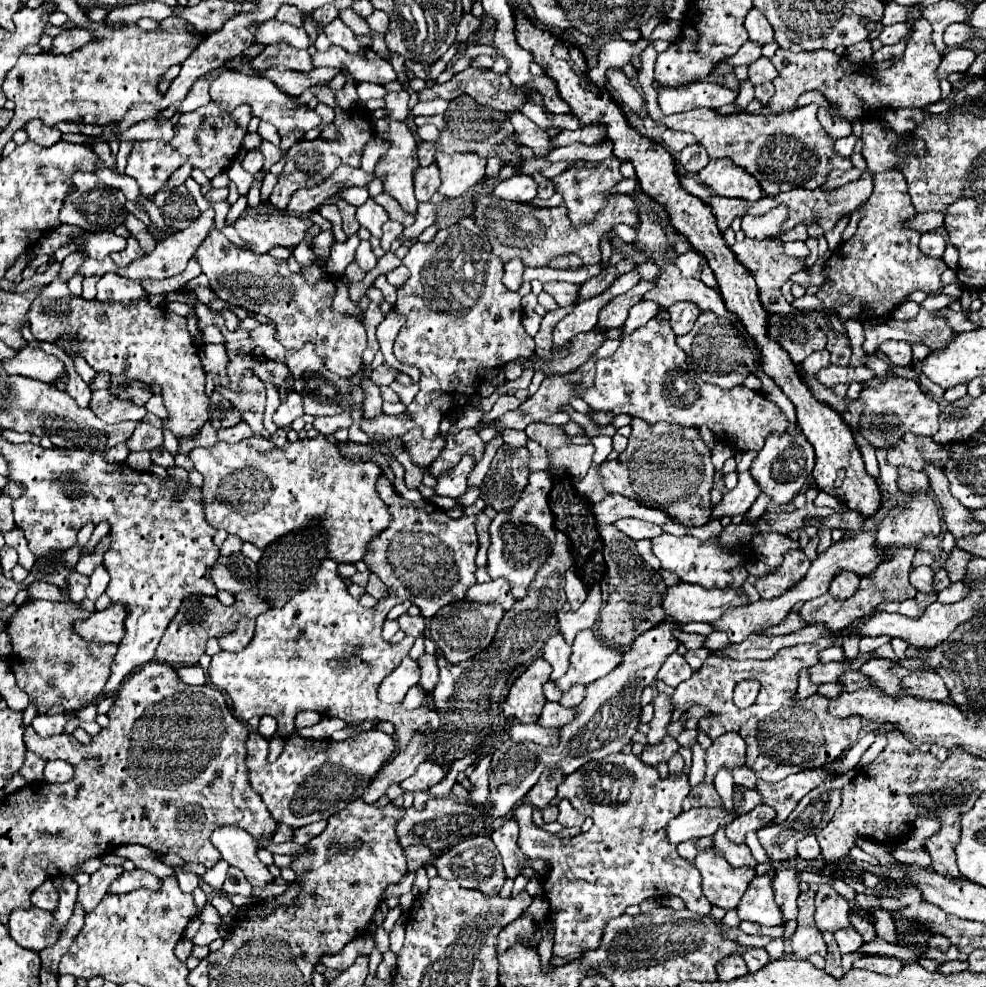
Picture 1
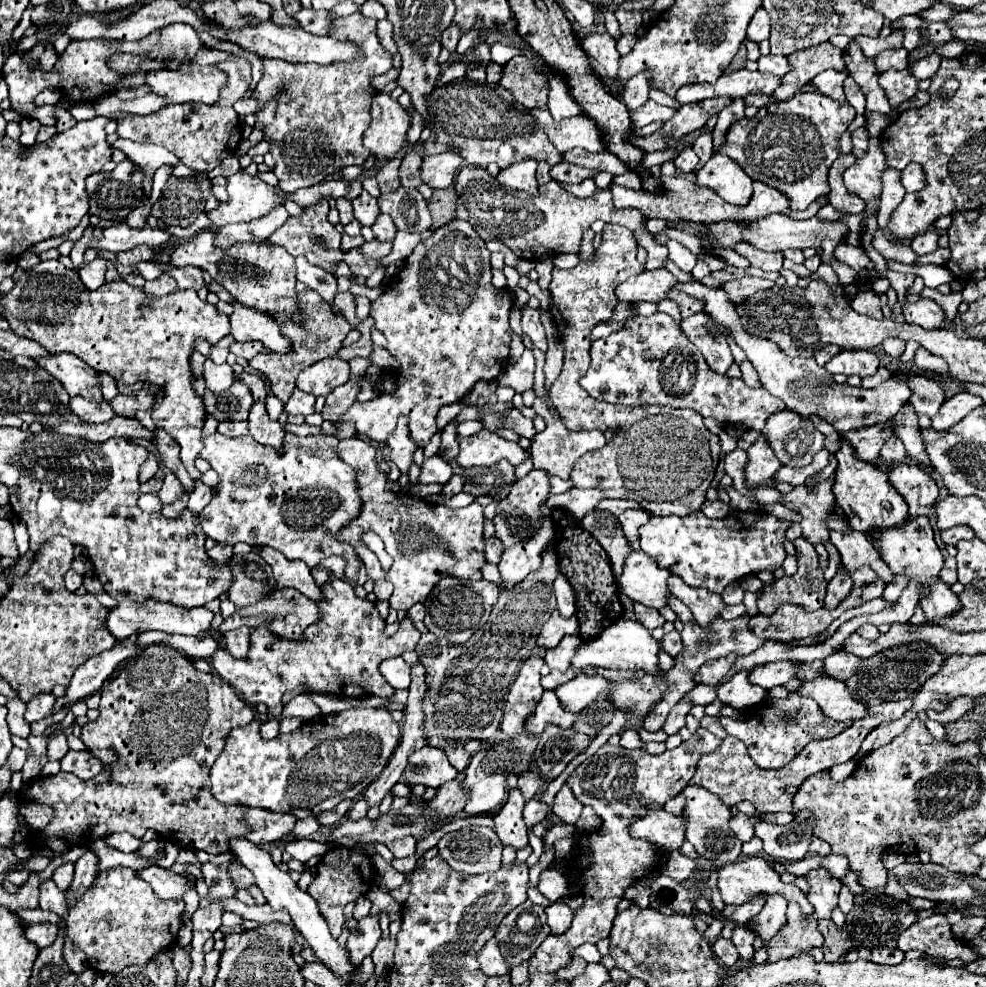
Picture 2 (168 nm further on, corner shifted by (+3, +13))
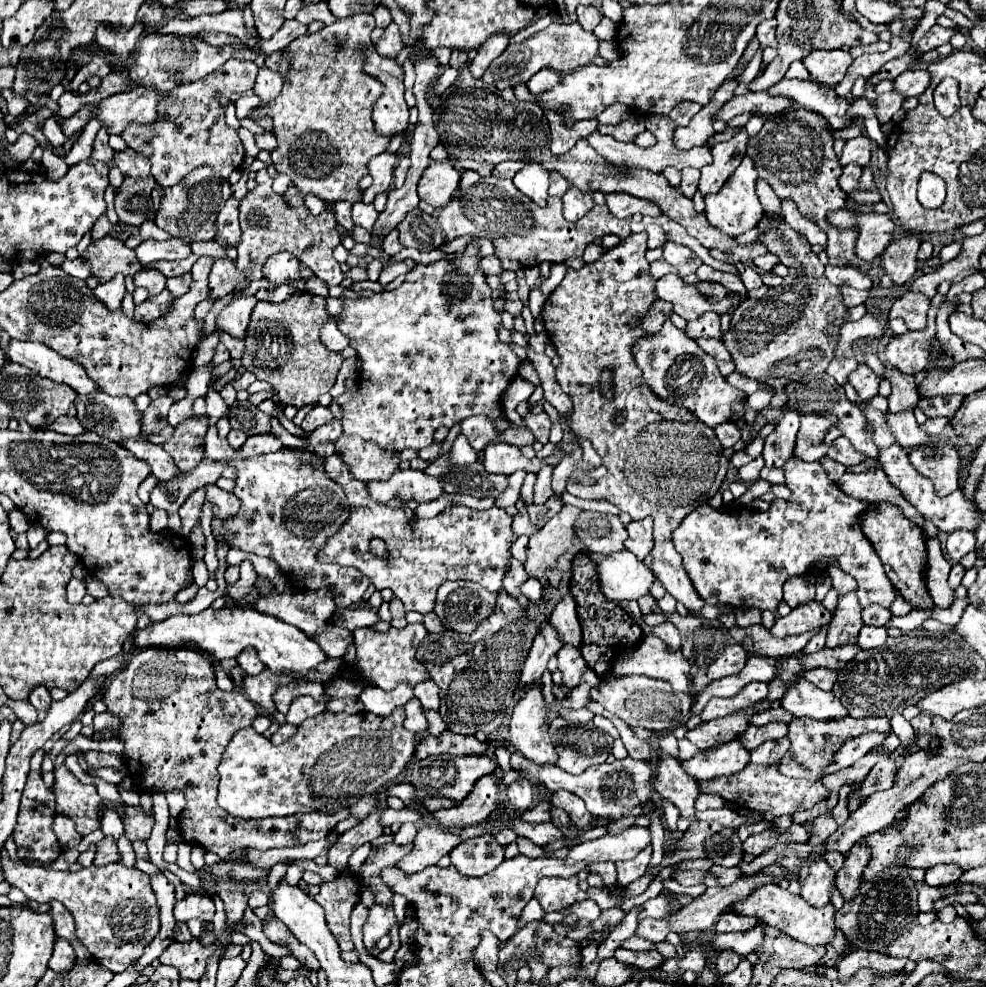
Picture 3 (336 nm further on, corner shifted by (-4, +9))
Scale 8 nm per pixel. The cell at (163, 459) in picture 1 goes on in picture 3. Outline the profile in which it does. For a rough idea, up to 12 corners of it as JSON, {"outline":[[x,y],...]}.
{"outline":[[204,489],[192,493],[178,509],[182,527],[178,535],[188,539],[200,525]]}

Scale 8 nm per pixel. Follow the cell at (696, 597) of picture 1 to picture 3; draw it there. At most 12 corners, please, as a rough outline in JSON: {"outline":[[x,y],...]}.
{"outline":[[630,551],[598,561],[606,599],[650,593],[654,573]]}

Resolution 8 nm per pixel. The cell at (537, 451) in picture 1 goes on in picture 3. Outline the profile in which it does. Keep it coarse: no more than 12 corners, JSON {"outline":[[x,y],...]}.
{"outline":[[518,499],[520,513],[514,517],[514,531],[532,536],[538,528],[530,523],[526,505]]}

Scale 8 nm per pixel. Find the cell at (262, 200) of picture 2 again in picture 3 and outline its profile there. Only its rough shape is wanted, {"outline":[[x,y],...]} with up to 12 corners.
{"outline":[[396,153],[370,159],[373,183],[364,191],[372,203],[378,193],[392,187]]}

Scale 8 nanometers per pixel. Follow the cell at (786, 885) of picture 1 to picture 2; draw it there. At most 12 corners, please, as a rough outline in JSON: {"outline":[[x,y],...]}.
{"outline":[[767,897],[753,917],[759,939],[769,941],[787,923],[787,899]]}

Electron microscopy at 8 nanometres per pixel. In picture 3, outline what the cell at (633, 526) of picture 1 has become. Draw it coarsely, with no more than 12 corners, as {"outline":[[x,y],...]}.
{"outline":[[652,519],[626,525],[626,549],[640,561],[652,551]]}

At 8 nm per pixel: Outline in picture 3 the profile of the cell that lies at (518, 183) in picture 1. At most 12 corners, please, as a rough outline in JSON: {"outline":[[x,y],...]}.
{"outline":[[528,161],[514,185],[538,207],[548,199],[548,173]]}

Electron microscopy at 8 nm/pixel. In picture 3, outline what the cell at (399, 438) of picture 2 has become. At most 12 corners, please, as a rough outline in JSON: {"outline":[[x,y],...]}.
{"outline":[[350,435],[336,453],[352,477],[388,479],[400,463],[392,449]]}

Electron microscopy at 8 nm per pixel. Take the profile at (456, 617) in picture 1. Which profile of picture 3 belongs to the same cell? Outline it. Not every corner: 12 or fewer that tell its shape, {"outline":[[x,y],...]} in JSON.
{"outline":[[446,581],[434,613],[446,629],[472,633],[496,593],[472,581]]}

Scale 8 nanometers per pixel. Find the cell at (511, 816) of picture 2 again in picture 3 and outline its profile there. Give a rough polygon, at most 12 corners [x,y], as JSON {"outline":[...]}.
{"outline":[[526,777],[508,785],[508,799],[520,811],[534,803],[534,787]]}

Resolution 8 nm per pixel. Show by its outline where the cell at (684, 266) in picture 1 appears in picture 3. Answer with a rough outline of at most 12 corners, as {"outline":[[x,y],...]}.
{"outline":[[664,245],[664,259],[680,277],[696,273],[702,261],[692,249]]}

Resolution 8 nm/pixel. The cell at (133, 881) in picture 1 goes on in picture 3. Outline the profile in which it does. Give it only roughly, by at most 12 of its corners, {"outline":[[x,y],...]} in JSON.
{"outline":[[188,895],[174,905],[176,921],[212,921],[214,903]]}

